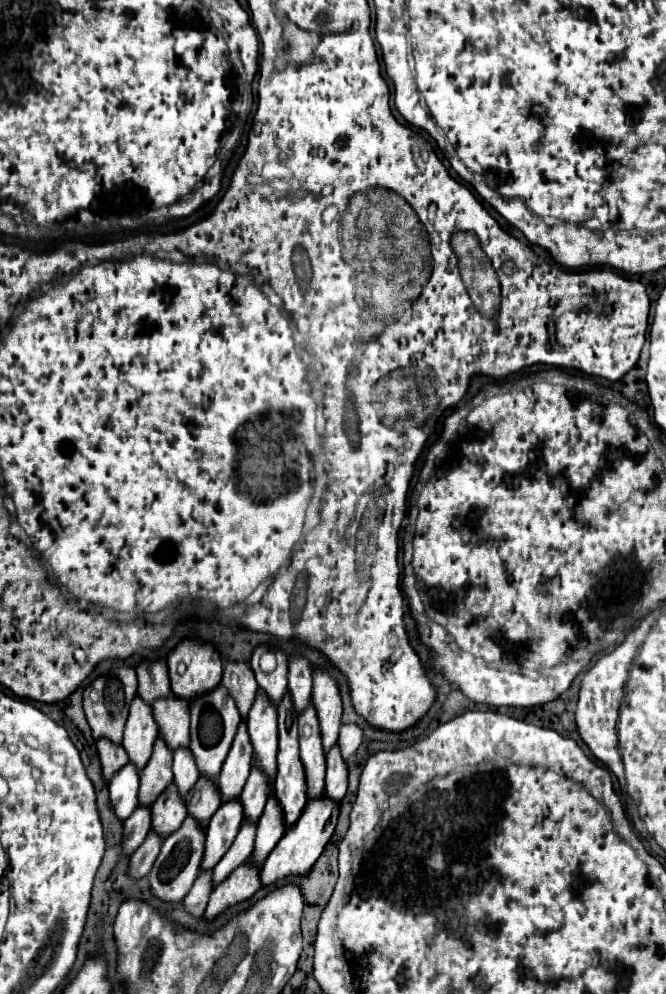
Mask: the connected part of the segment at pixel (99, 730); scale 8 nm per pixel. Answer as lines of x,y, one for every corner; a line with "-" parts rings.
127,666
119,668
111,676
97,678
91,686
85,688
83,708
85,708
85,716
87,716
87,722
89,722
91,732
93,732
93,740
107,738
113,744
121,744
123,728
125,728
125,722
127,722
127,714
129,714
129,706
131,706
131,700
135,696
137,696
137,676
135,676
135,670
127,668

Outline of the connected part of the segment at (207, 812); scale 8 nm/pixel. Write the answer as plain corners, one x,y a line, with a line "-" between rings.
199,780
195,788
185,798
187,814
197,820
199,828
207,828
211,816
221,806
219,794
215,792
215,784
207,784
207,780

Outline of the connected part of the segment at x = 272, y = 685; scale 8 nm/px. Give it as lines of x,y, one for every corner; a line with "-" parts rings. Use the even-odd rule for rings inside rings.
269,646
255,648
255,652
251,656
251,668
255,672
255,678
257,678
257,684
259,684
261,692
277,706
283,700
285,692
287,692
287,656
281,650
275,650
277,666
275,666
275,670
271,674
265,674
259,668
259,660
267,650
269,650

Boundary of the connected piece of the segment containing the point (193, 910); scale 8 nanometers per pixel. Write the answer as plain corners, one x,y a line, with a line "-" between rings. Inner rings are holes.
201,872
199,878
195,880
193,888
189,890
189,894
183,898
183,908
193,918
199,918
207,906
209,894
211,894
211,872

